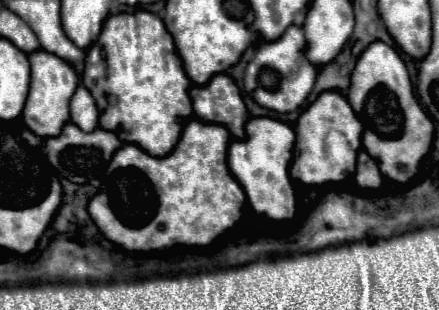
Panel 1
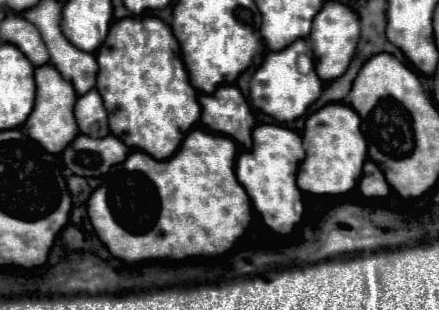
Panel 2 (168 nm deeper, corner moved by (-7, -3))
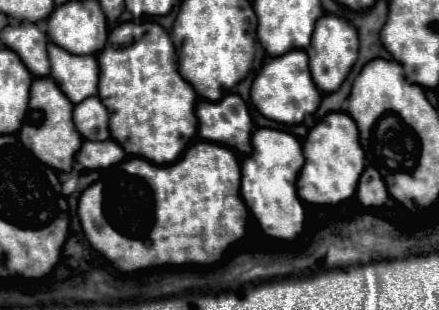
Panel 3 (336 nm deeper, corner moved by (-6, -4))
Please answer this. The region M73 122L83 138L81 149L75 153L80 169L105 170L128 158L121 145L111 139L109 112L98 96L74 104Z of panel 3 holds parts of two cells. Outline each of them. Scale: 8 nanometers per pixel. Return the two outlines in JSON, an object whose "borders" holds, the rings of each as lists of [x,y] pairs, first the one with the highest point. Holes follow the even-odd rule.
{"borders":[[[[98,96],[74,104],[73,122],[83,140],[106,141],[111,138],[109,112]]],[[[114,139],[106,141],[83,140],[81,149],[75,153],[75,164],[80,169],[105,170],[128,158],[121,145]]]]}

